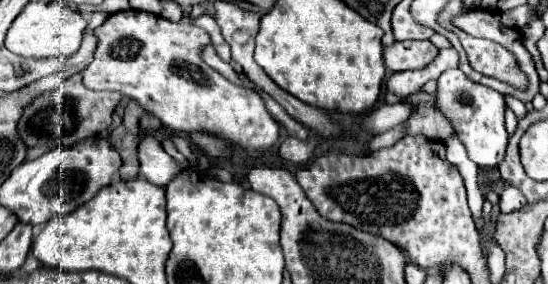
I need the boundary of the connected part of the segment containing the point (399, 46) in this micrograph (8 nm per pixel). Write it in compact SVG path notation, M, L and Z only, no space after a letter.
M403 40L393 42L391 46L383 46L385 66L391 72L403 70L419 70L427 66L439 50L429 40Z

